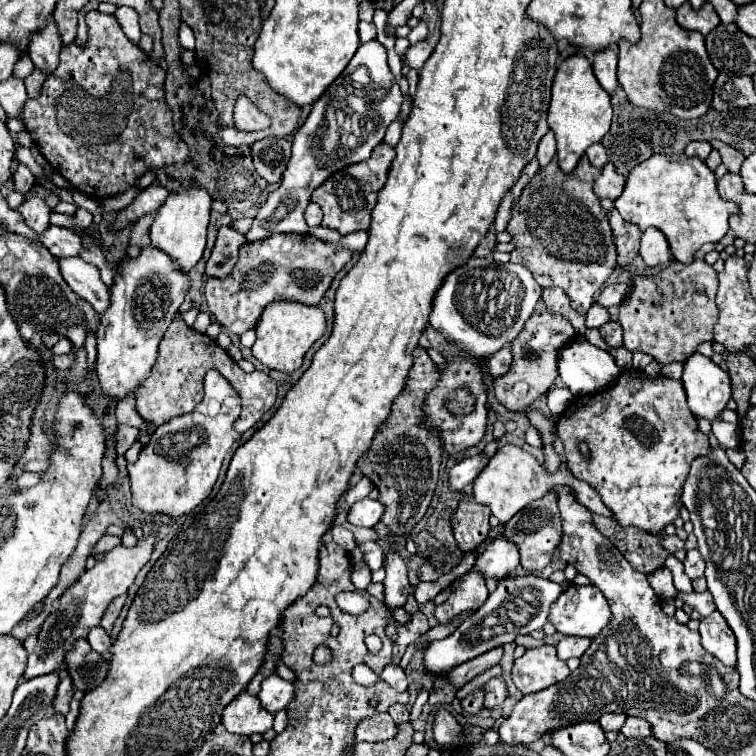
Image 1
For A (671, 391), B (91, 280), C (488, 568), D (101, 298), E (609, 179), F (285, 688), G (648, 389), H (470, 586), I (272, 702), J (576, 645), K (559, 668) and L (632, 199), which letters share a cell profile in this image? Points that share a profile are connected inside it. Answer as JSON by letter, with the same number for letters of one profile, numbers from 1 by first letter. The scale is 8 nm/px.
{"A":1,"B":2,"C":3,"D":2,"E":4,"F":5,"G":1,"H":6,"I":5,"J":7,"K":8,"L":9}

